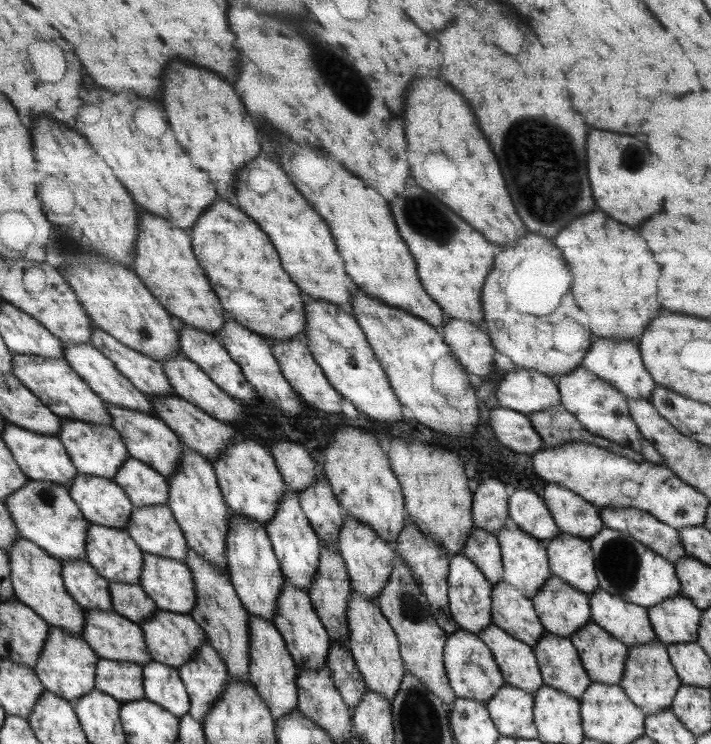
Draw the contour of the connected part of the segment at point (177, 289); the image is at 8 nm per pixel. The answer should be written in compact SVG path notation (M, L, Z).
M139 212L139 224L136 225L138 237L134 246L133 272L144 287L175 322L184 322L205 334L218 334L227 316L193 254L189 233L169 226L163 218L150 212Z

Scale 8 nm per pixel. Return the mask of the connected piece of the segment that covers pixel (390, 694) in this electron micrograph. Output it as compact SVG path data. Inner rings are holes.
M356 592L350 593L350 600L346 607L346 621L349 631L346 646L365 683L366 690L380 694L391 704L406 672L392 628L381 614L375 601L368 600Z

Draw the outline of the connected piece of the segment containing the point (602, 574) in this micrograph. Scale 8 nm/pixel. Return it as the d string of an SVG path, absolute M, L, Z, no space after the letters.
M603 528L588 542L593 555L597 586L607 594L616 595L644 609L679 595L680 584L673 565L626 533Z

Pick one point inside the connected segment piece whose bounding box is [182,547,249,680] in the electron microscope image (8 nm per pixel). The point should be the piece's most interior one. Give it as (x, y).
(218, 611)

